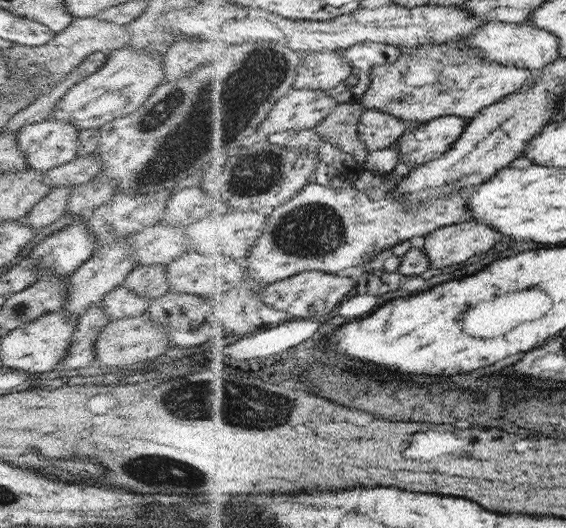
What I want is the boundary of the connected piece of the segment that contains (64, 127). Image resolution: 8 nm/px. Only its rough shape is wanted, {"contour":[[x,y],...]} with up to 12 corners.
{"contour":[[50,117],[23,126],[16,142],[45,173],[77,156],[75,124]]}

